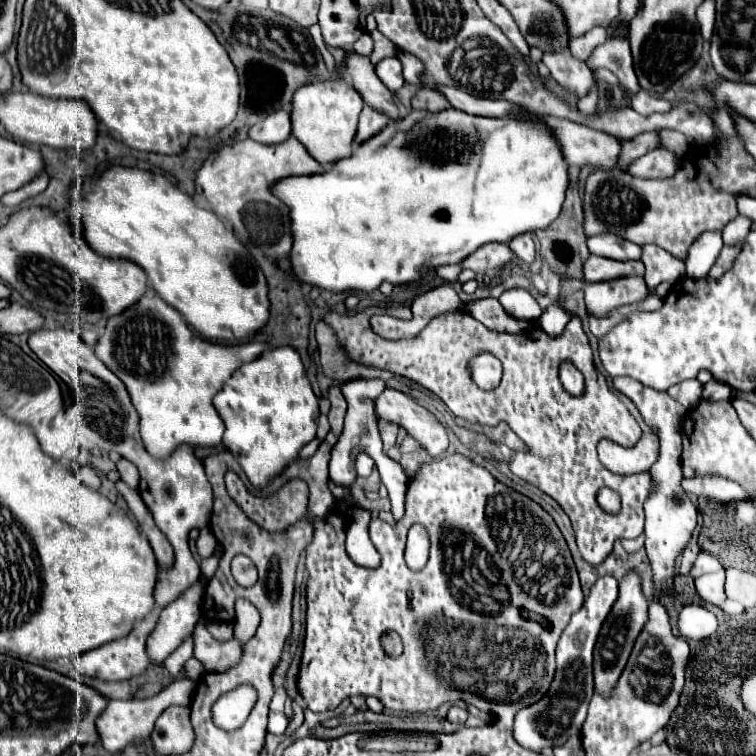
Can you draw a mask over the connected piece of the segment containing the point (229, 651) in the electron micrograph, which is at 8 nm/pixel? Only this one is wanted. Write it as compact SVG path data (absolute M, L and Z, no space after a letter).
M196 624L194 628L194 658L200 660L206 672L228 672L234 664L234 642L218 642L206 630L206 626Z

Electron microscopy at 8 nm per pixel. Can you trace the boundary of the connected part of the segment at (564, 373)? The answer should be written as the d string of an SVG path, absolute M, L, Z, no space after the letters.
M564 362L560 366L560 384L564 386L564 390L572 396L584 394L584 376L582 372L572 364L572 362Z

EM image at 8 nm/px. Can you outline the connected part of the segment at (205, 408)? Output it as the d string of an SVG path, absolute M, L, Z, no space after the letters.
M144 296L126 312L108 318L96 356L126 384L140 414L140 434L146 450L156 458L166 458L180 444L220 444L224 422L212 398L244 362L256 360L262 350L264 344L260 342L234 346L208 342L160 296Z

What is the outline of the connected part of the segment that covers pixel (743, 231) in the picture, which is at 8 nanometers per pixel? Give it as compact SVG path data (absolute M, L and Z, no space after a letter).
M734 218L732 222L726 224L726 228L722 230L722 238L724 244L736 244L736 242L744 242L744 238L748 236L752 226L750 218Z

